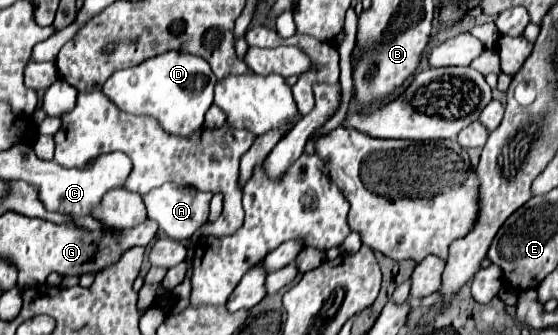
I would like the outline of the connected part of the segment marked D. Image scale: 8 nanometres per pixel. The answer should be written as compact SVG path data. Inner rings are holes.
M170 50L138 66L114 72L102 86L102 92L124 112L154 116L160 120L166 132L188 136L190 132L202 128L204 114L212 106L214 84L216 76L206 60L202 60L200 56Z

